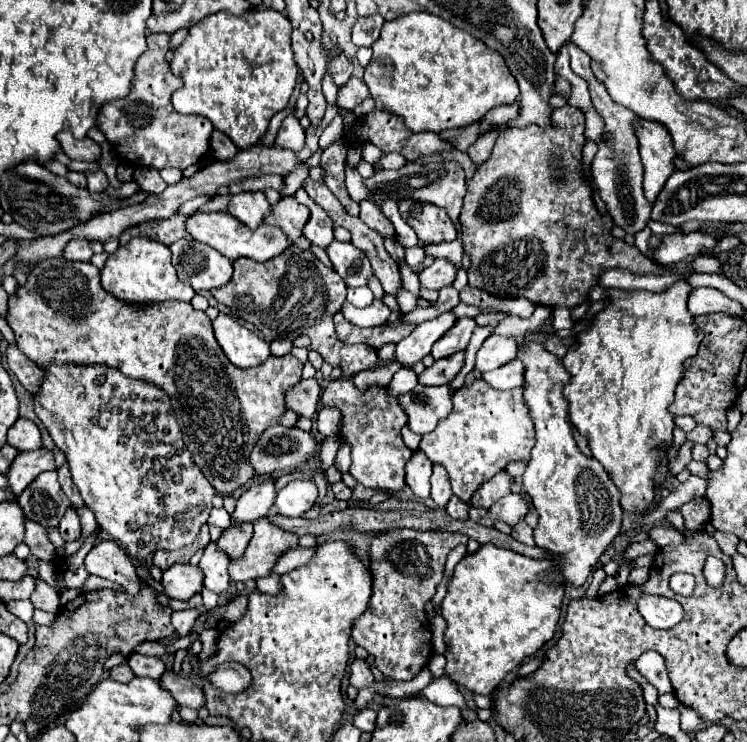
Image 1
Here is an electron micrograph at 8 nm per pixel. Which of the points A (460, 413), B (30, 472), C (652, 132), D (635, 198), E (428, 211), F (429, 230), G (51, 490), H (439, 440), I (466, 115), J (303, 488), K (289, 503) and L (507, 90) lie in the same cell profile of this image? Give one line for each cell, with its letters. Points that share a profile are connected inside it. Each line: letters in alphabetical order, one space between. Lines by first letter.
A H
B
C
D
E F
G
I L
J K

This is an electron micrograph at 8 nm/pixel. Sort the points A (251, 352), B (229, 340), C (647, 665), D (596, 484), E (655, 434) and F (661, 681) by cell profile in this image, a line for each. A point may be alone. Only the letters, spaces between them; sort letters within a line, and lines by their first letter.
A B
C F
D
E

